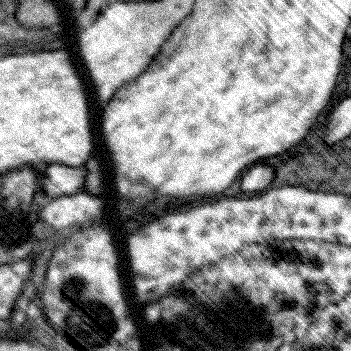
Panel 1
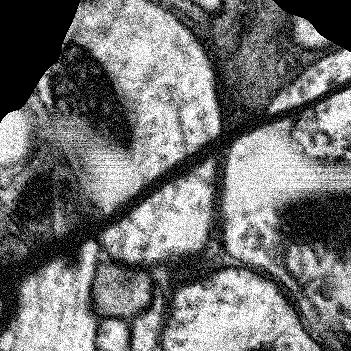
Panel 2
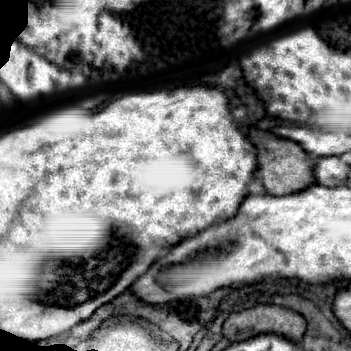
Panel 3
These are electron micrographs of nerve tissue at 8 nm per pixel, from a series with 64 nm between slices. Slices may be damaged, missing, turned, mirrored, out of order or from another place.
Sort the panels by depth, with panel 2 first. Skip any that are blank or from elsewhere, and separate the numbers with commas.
2, 3, 1

